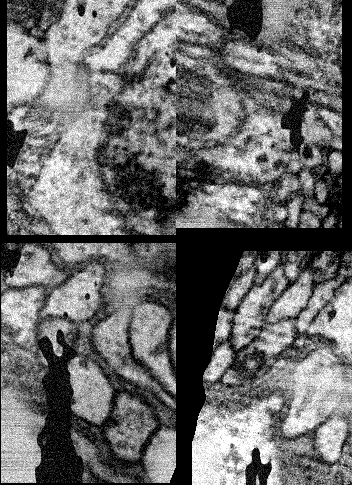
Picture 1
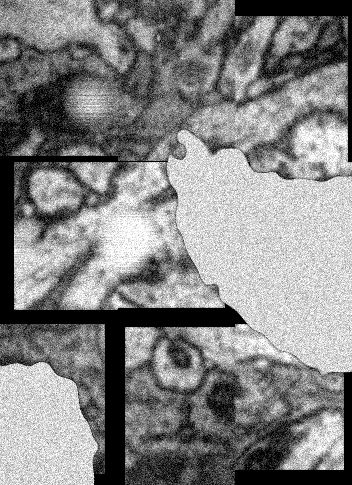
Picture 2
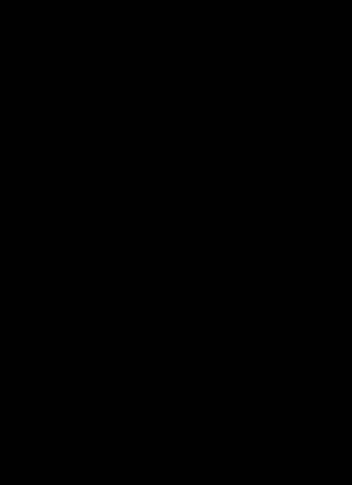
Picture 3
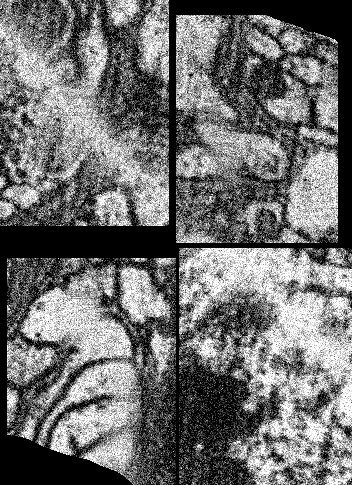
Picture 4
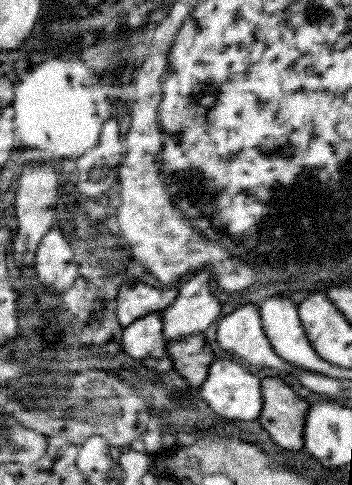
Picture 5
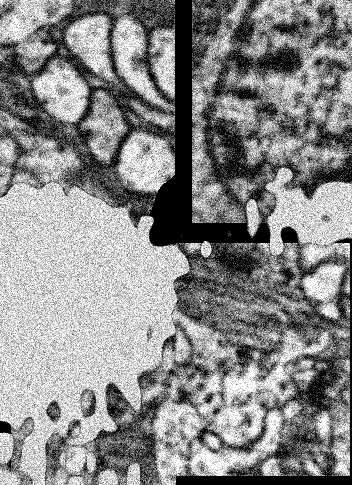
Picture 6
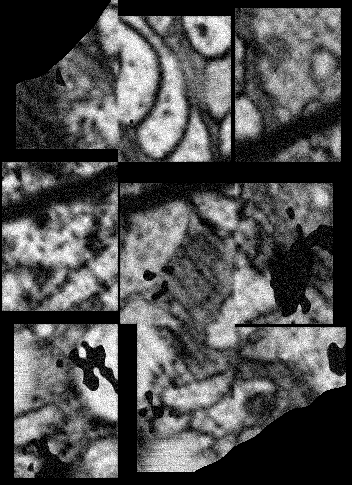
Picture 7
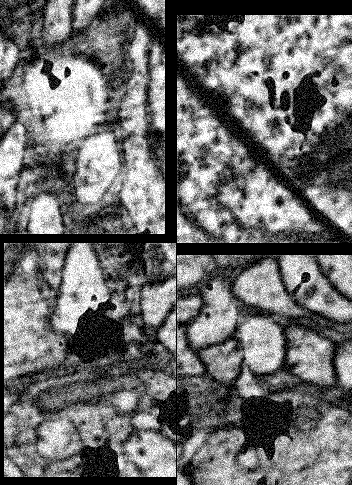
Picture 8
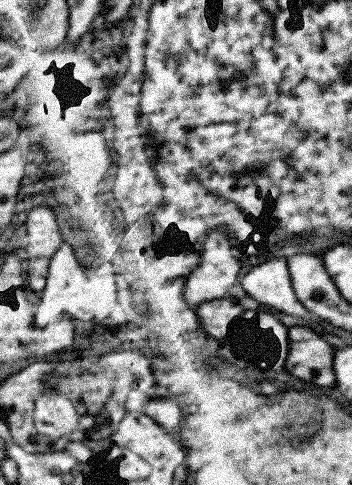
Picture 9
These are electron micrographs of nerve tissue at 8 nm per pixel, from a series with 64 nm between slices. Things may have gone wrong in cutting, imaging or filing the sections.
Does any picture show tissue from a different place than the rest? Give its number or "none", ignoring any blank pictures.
2

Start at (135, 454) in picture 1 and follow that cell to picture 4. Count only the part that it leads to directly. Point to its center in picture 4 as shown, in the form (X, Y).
(15, 361)

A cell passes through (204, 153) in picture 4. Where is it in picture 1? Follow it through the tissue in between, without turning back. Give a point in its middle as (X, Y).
(331, 437)

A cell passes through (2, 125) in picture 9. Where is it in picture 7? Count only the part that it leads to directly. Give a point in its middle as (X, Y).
(169, 423)

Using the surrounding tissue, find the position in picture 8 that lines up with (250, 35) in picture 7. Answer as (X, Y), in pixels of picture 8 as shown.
(331, 398)

